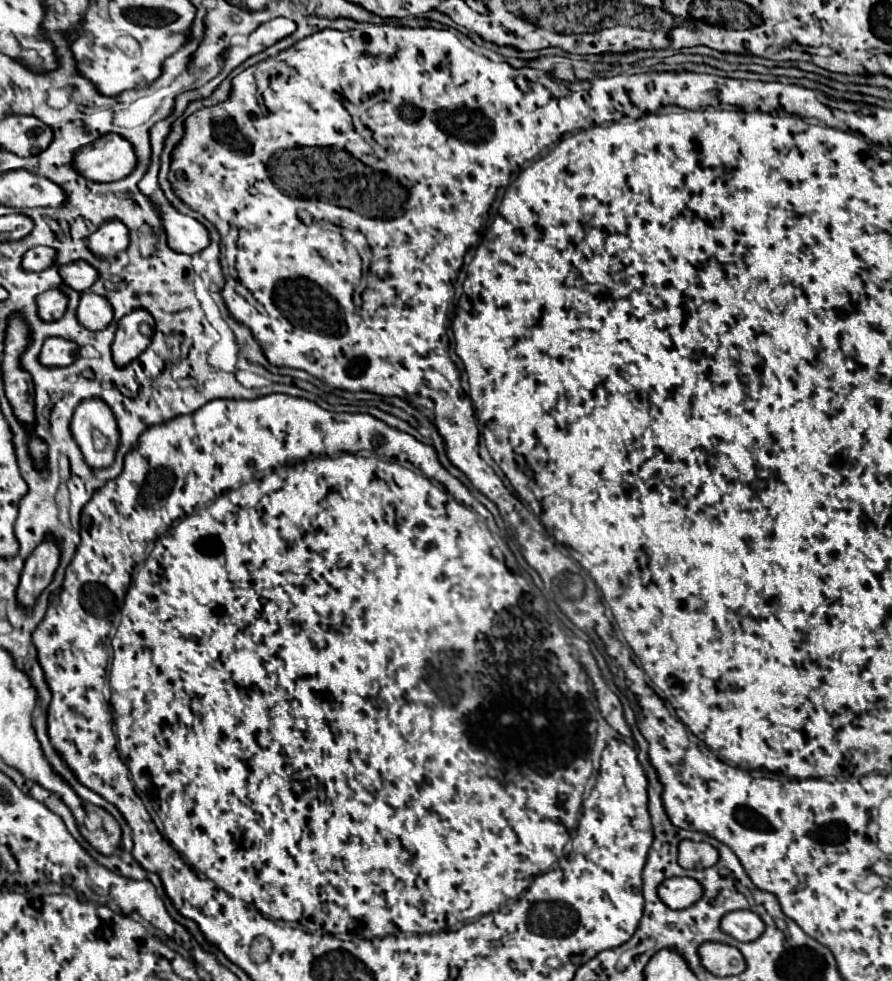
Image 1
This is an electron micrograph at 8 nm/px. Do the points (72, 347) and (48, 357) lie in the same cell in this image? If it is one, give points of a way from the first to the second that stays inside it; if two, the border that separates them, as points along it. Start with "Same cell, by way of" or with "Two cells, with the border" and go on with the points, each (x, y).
Same cell, by way of (62, 345), (56, 352)

